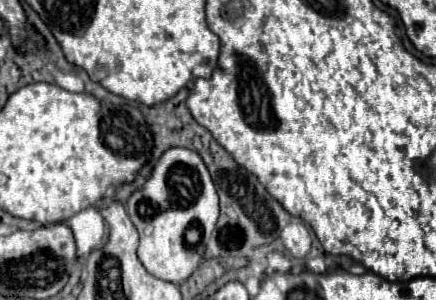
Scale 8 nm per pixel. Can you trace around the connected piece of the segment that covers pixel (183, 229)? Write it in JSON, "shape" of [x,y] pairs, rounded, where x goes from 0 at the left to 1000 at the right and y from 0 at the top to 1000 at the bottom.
{"shape":[[[424,490],[383,497],[356,543],[333,617],[300,643],[291,710],[319,770],[314,857],[328,890],[365,930],[415,943],[461,877],[475,803],[502,723],[502,657],[484,583],[452,503]]]}

